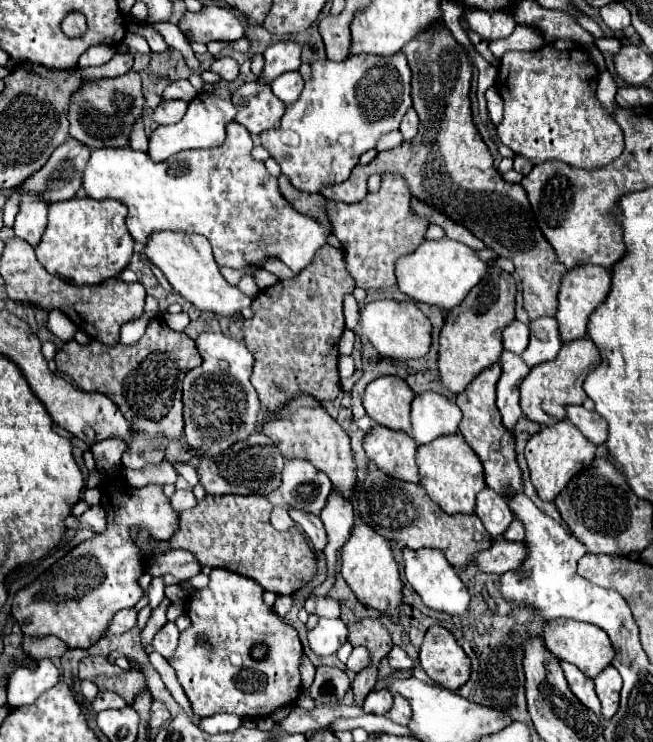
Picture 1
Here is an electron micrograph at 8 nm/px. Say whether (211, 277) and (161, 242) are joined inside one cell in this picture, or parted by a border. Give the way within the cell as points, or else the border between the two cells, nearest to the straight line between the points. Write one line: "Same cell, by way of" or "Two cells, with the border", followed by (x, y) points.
Same cell, by way of (183, 261)

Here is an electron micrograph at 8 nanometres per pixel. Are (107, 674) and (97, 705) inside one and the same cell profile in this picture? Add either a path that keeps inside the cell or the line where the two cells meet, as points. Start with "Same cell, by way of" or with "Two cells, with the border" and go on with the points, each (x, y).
Two cells, with the border (99, 691), (108, 690), (117, 693), (126, 702), (126, 706)

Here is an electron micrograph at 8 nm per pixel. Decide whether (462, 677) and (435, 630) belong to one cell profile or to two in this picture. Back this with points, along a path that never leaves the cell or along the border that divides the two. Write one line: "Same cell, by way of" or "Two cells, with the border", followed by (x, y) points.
Same cell, by way of (464, 676), (456, 654)

